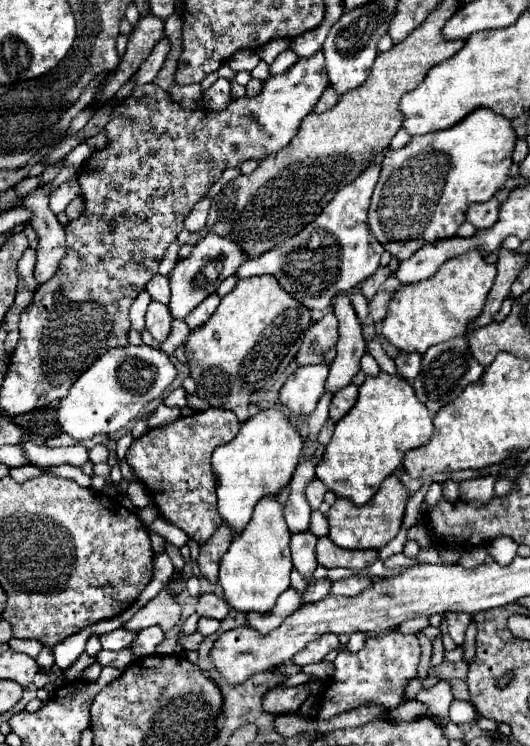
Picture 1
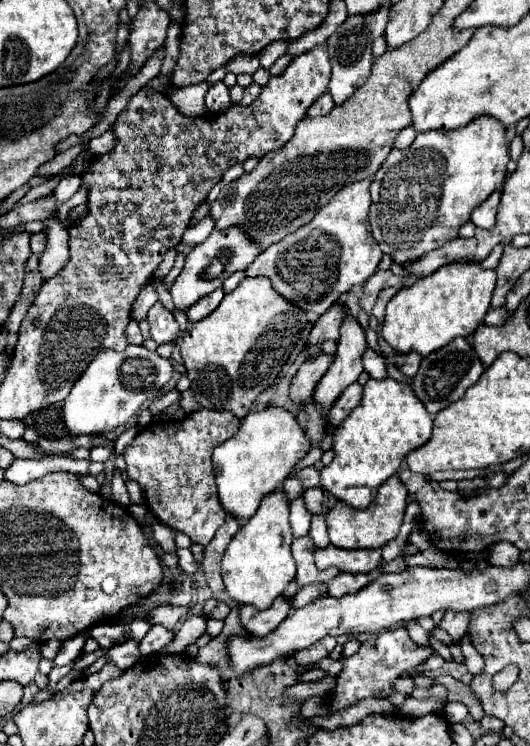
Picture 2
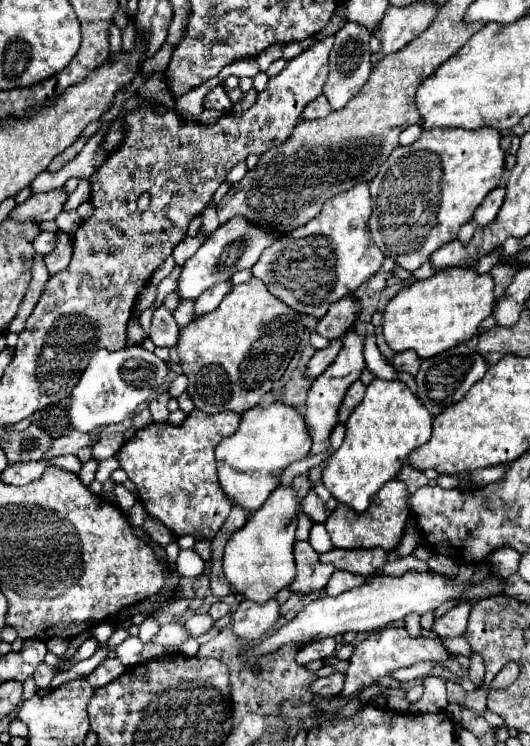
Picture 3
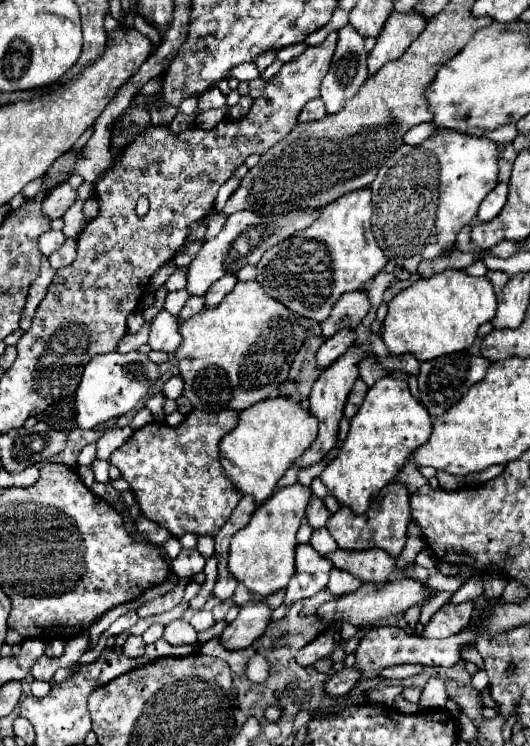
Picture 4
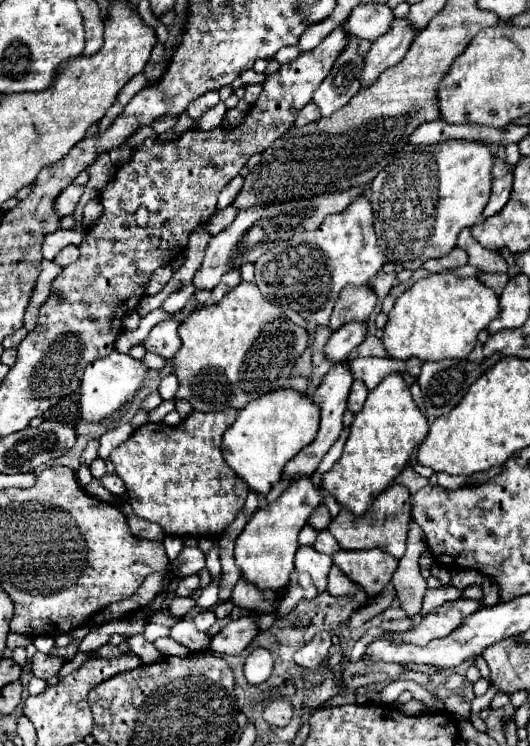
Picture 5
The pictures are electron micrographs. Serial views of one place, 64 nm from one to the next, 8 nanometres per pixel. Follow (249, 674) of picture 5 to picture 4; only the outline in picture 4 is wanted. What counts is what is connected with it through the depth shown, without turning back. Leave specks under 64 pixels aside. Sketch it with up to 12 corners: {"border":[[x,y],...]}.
{"border":[[262,654],[252,656],[246,674],[252,682],[264,682],[268,662]]}

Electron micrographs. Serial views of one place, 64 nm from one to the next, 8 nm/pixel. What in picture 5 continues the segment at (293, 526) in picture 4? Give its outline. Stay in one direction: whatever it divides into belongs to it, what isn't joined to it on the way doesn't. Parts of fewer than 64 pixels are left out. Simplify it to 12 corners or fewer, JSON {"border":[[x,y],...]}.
{"border":[[308,476],[254,512],[234,564],[258,590],[282,590],[298,532],[322,492]]}

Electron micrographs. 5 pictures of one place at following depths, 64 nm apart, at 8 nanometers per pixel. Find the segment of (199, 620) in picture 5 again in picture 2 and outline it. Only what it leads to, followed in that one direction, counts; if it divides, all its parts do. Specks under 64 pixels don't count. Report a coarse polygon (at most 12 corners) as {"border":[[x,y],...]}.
{"border":[[190,616],[162,654],[184,654],[206,630],[204,616]]}

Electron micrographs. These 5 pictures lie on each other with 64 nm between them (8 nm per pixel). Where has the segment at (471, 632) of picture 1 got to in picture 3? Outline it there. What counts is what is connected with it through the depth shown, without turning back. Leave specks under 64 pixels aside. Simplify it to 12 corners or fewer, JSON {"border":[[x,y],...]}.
{"border":[[470,654],[468,676],[476,686],[484,678],[482,656]]}

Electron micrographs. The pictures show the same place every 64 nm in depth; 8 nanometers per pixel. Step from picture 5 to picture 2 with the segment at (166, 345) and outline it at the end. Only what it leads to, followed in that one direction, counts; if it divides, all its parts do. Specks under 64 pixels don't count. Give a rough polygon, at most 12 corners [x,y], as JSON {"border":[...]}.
{"border":[[156,302],[148,318],[156,344],[176,342],[180,328],[170,310]]}

